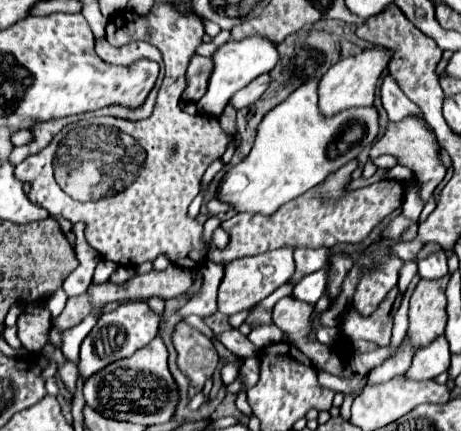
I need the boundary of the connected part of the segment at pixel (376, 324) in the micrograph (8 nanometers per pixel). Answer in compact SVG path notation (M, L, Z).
M401 295L385 297L379 309L369 317L361 317L359 313L349 311L339 329L349 339L365 339L379 347L385 347L391 341L393 313L395 309L399 309L399 305L401 305Z

